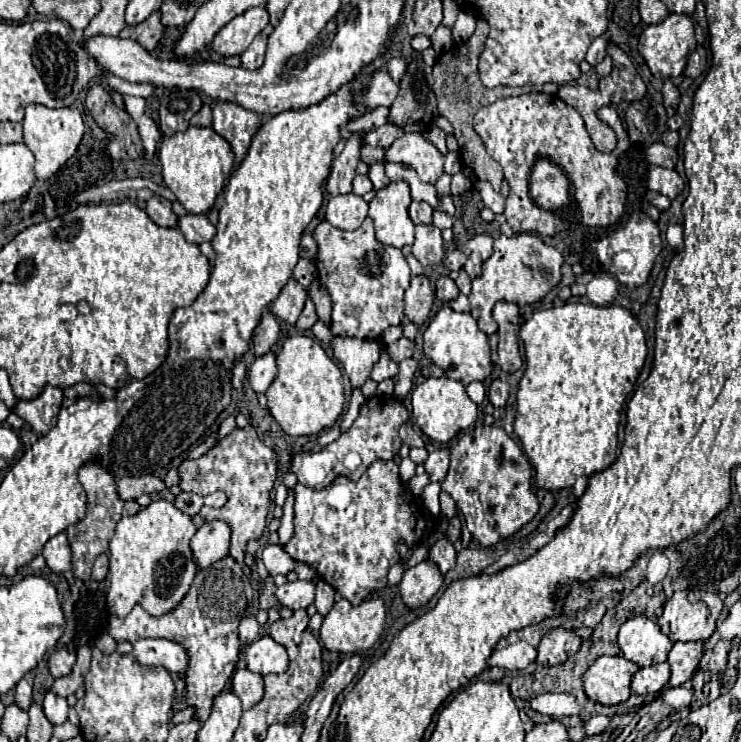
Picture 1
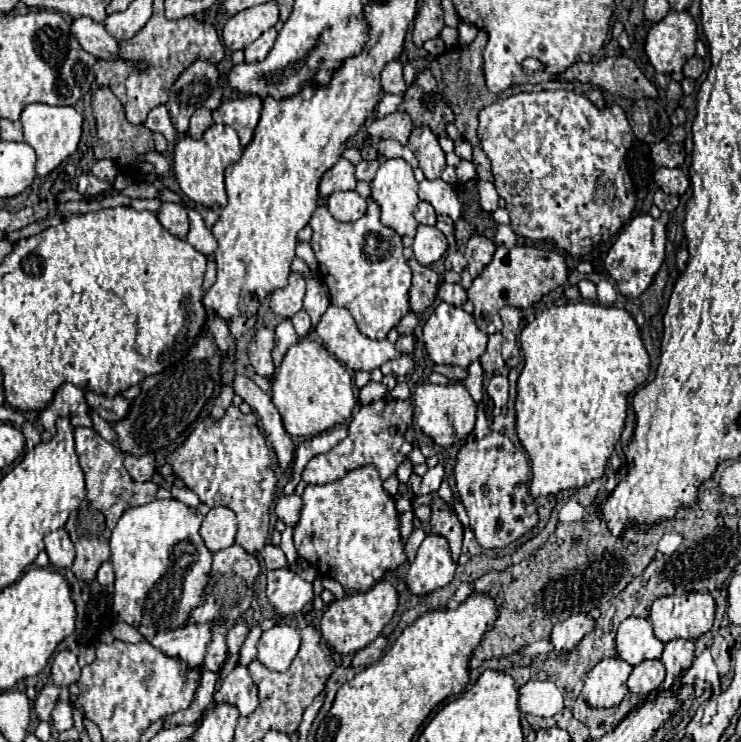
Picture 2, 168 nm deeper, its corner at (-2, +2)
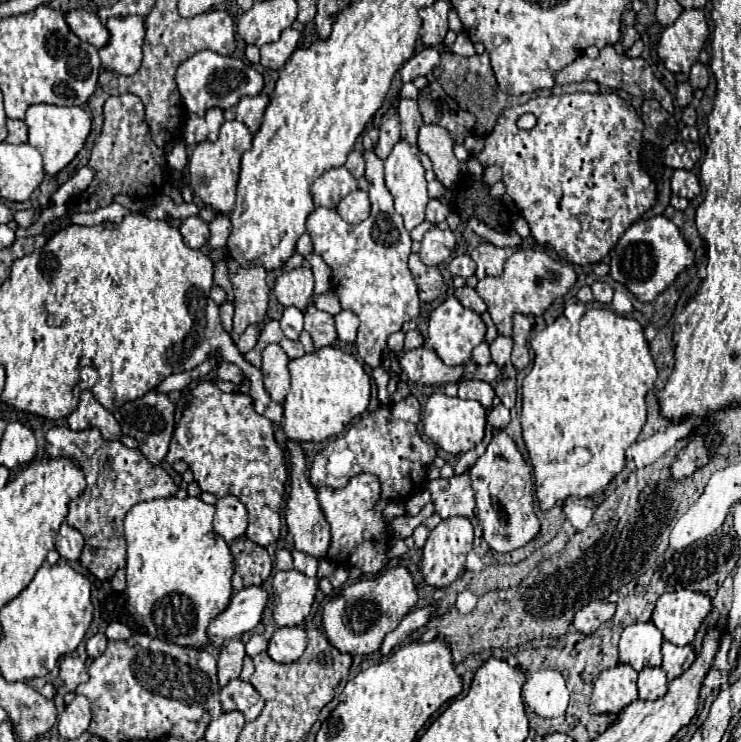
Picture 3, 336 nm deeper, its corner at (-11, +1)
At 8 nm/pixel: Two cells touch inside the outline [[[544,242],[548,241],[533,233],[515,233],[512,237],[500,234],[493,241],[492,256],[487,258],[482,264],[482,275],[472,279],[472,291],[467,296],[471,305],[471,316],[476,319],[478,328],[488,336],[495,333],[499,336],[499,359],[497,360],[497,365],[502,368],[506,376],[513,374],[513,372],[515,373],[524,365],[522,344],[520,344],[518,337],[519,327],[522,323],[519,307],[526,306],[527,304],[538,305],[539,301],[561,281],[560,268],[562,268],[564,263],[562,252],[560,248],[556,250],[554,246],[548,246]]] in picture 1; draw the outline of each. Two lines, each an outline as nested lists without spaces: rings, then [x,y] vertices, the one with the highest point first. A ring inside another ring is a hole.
[[[515,233],[512,237],[506,237],[505,234],[500,234],[497,239],[493,241],[493,254],[487,258],[482,264],[482,275],[472,279],[472,291],[469,298],[471,305],[471,316],[476,319],[478,328],[488,336],[497,333],[497,323],[492,319],[492,309],[499,301],[511,302],[518,307],[526,306],[527,304],[538,305],[539,301],[546,296],[559,284],[561,281],[561,270],[563,265],[563,255],[558,248],[544,244],[548,242],[544,238],[539,237],[533,233]]]
[[[499,301],[492,309],[492,319],[497,323],[499,336],[497,365],[506,376],[518,371],[524,365],[522,344],[518,337],[522,318],[519,307],[511,302]]]

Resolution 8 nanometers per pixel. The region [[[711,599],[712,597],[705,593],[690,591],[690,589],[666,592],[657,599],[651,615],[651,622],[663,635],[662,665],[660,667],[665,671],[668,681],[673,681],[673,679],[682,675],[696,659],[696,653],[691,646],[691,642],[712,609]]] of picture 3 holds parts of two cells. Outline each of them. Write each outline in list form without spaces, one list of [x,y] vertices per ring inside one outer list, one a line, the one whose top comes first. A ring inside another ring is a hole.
[[[690,589],[663,593],[655,603],[651,622],[661,631],[664,642],[689,645],[712,609],[711,599]]]
[[[663,642],[661,648],[663,671],[665,671],[668,681],[673,681],[682,675],[686,669],[689,669],[693,660],[696,659],[696,653],[691,644],[683,647],[673,645],[673,643]]]

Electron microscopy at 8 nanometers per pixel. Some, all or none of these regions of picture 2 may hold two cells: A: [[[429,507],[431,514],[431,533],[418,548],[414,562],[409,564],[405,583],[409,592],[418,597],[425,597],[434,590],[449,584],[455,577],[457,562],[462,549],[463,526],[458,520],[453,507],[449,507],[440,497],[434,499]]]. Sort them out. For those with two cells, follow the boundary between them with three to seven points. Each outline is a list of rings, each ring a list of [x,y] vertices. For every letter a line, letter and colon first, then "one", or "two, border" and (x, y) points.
A: two, border (431, 533), (433, 532), (444, 538), (447, 542), (451, 559), (455, 563)

